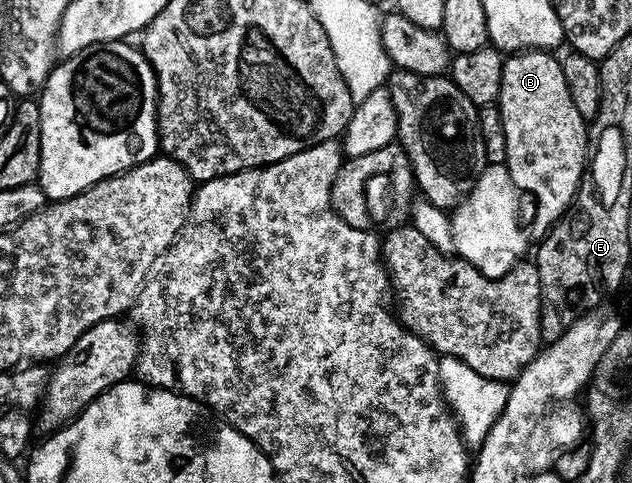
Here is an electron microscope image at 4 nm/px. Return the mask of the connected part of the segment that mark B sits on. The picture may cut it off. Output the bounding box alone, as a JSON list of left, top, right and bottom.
[496,48,588,238]

